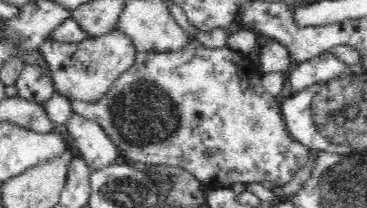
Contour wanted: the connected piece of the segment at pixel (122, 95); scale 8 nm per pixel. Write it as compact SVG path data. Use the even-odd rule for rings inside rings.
M196 38L190 44L179 50L179 52L136 52L136 61L115 80L109 92L95 104L85 104L77 100L71 100L73 113L79 114L89 120L99 123L104 131L109 135L113 144L118 148L124 160L131 160L132 163L140 166L150 166L154 164L175 165L188 170L203 185L206 190L219 187L232 187L233 184L241 182L244 185L251 182L259 182L269 185L276 190L285 186L299 168L311 162L312 151L304 144L297 142L289 133L282 115L280 114L280 102L275 96L268 94L262 85L262 74L256 65L245 54L235 52L227 46L217 49L205 48Z

